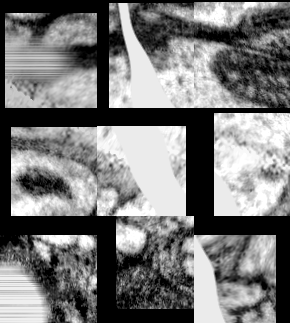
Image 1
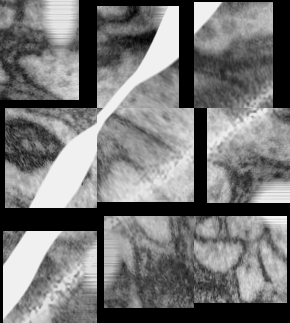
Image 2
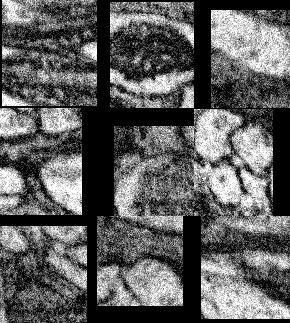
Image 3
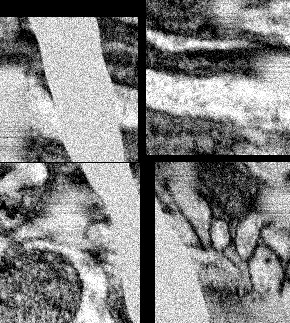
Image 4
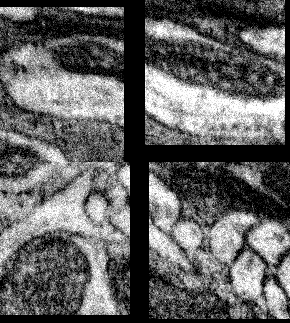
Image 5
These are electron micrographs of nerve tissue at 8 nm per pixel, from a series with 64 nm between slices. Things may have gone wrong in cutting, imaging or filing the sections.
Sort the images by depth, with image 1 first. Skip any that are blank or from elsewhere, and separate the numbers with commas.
1, 2, 3, 5, 4

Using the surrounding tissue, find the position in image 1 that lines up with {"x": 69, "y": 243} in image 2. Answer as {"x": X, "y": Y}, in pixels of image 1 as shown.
{"x": 48, "y": 239}

